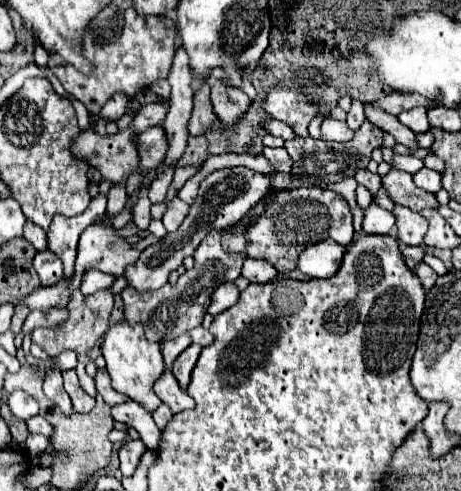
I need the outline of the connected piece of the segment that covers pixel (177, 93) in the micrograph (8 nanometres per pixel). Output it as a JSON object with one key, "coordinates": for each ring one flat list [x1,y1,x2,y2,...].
{"coordinates":[[183,47,177,49,171,71,169,71,169,85,171,85,171,97,169,97,169,113,163,123,167,137,169,137,169,151,165,163,175,163,185,151,189,131,187,123,193,109,193,89,191,89,191,67,189,57]]}

